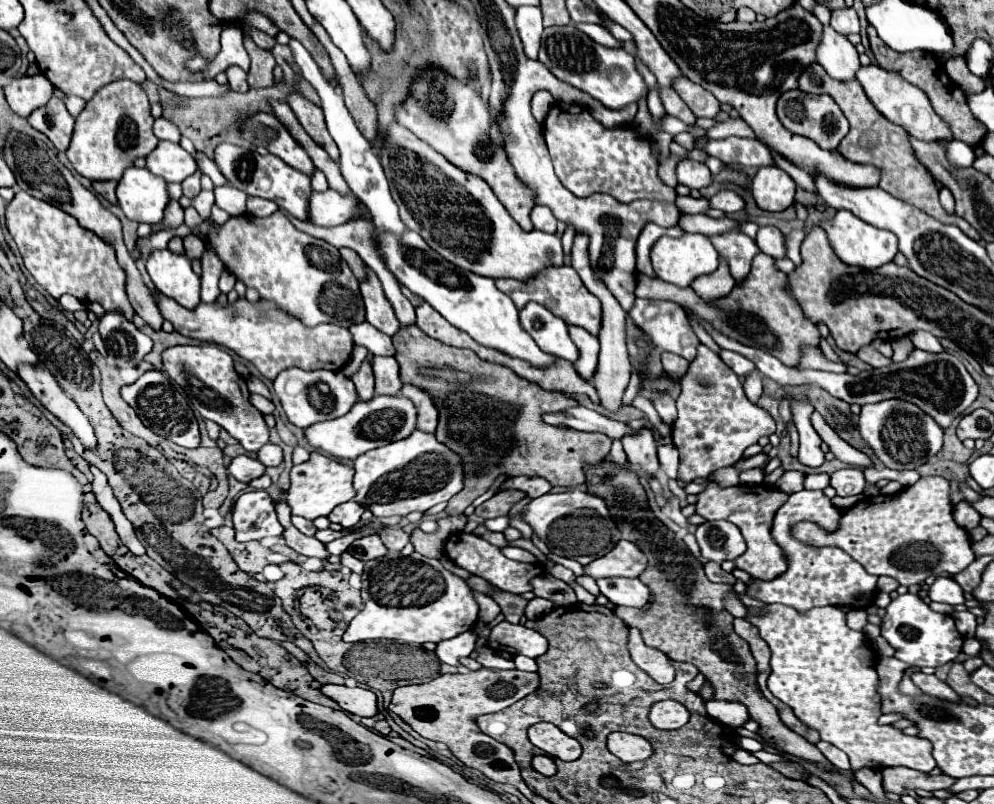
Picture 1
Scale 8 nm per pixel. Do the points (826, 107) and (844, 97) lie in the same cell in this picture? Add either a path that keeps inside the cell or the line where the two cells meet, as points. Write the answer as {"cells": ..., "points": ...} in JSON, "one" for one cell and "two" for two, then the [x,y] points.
{"cells":"two","points":[[798,88],[798,90],[805,91],[805,93],[830,95],[835,100],[835,103],[839,105],[850,125],[847,136],[839,145]]}

